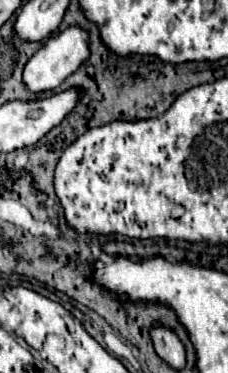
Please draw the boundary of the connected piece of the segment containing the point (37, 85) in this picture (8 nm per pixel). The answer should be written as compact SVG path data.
M71 26L67 30L63 30L59 36L53 36L51 40L47 40L35 54L33 58L25 64L23 70L23 86L31 92L31 94L41 94L47 90L55 90L67 76L71 76L81 62L85 62L89 58L89 48L87 48L87 34L85 30Z

